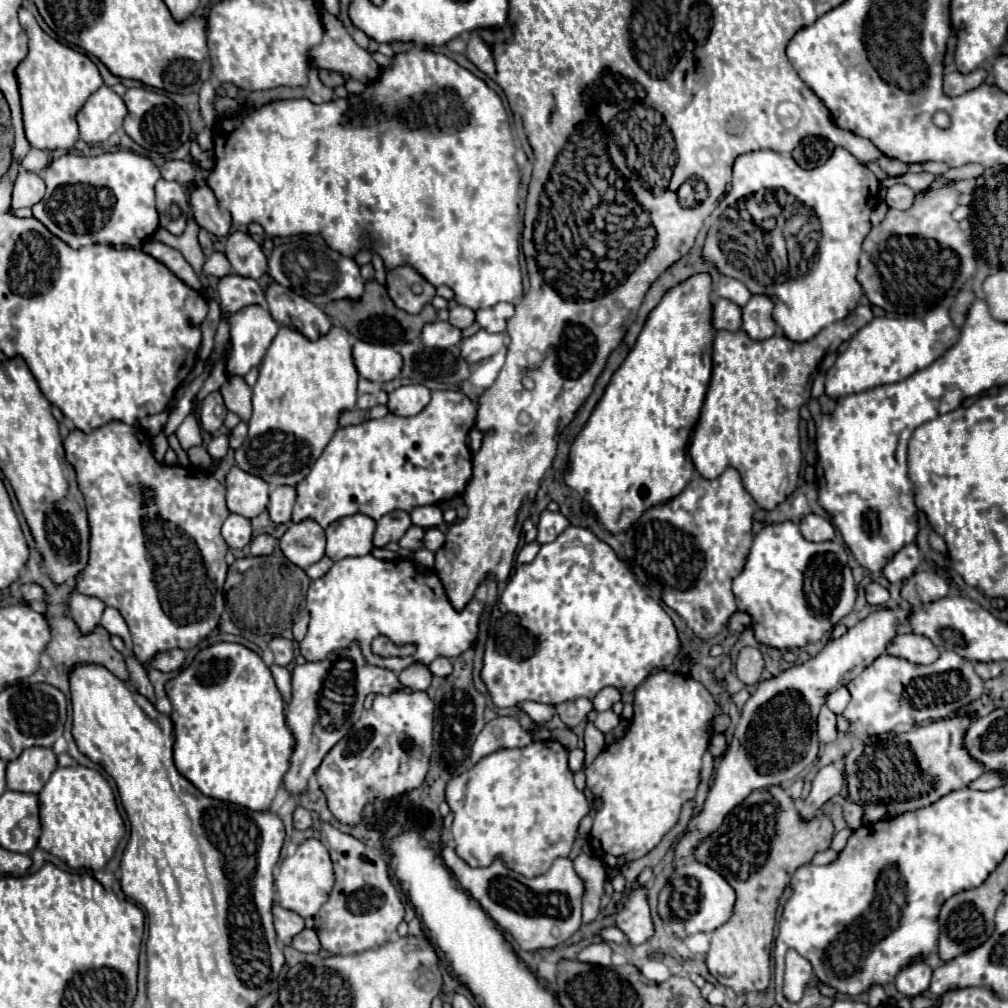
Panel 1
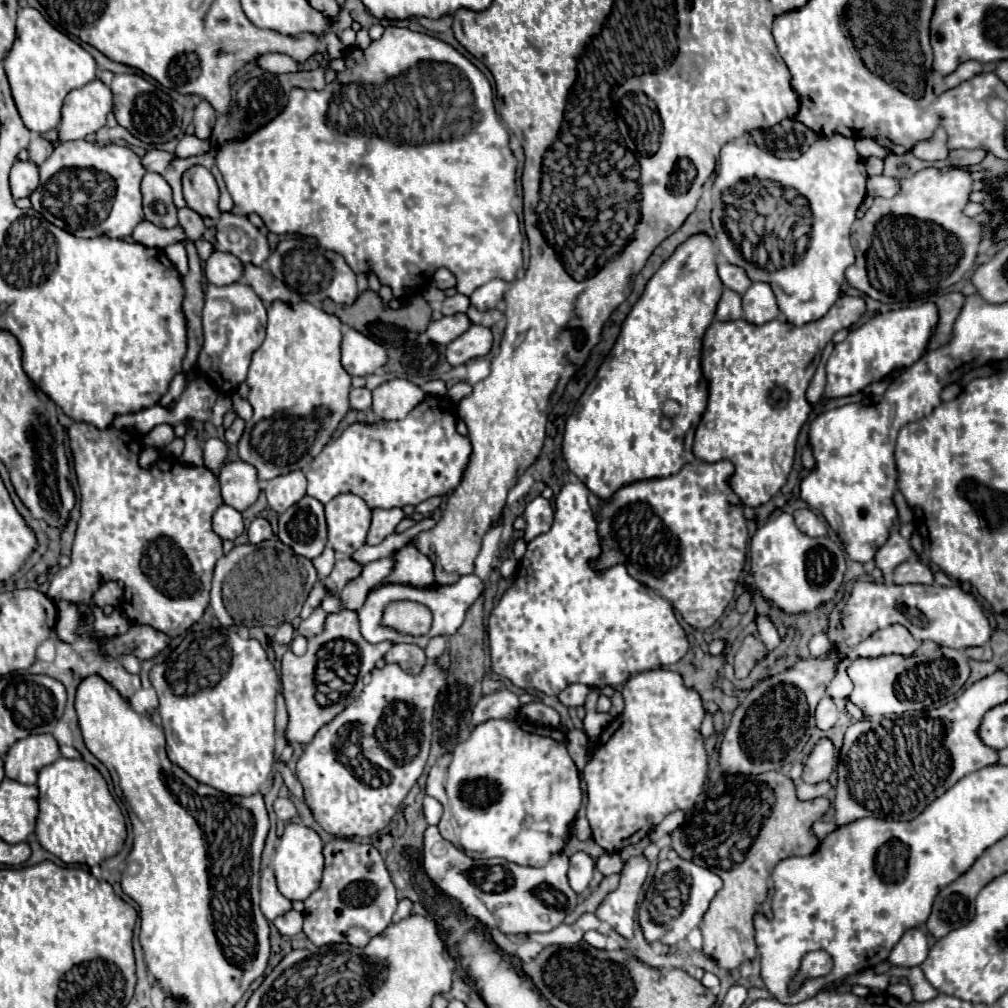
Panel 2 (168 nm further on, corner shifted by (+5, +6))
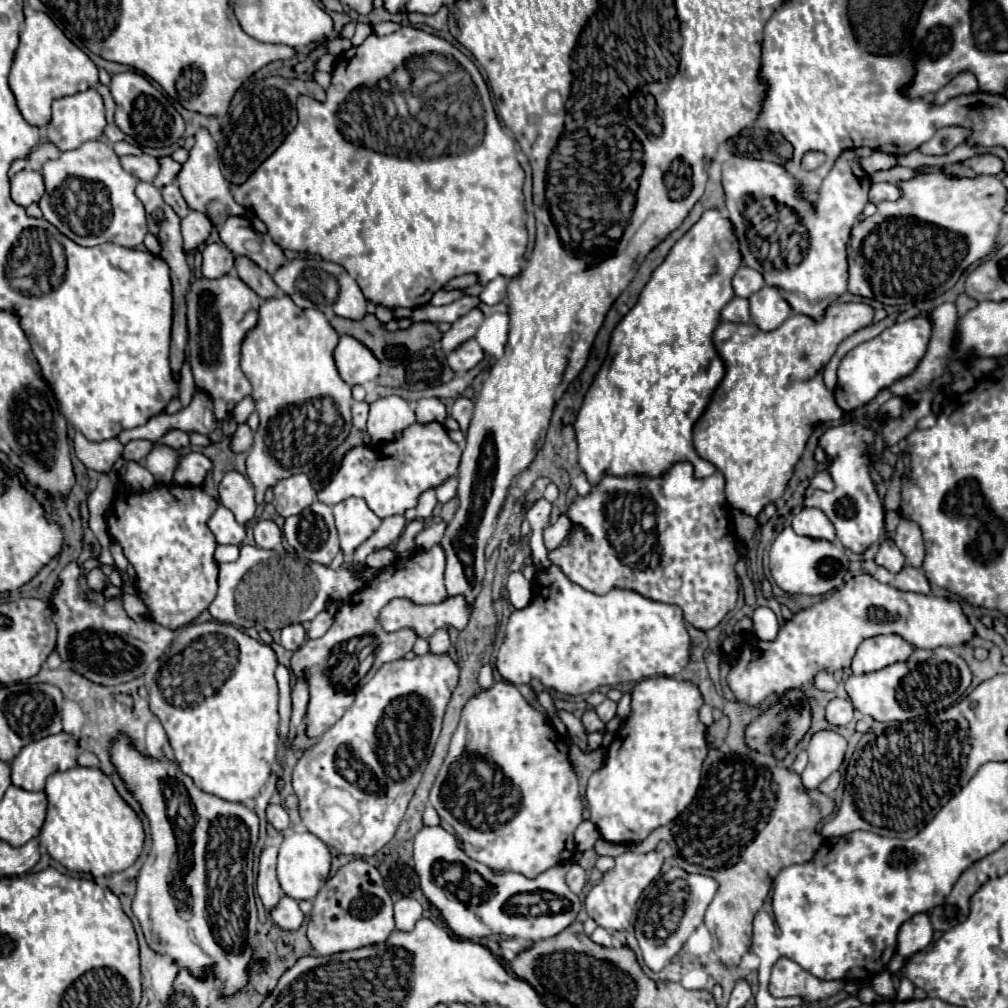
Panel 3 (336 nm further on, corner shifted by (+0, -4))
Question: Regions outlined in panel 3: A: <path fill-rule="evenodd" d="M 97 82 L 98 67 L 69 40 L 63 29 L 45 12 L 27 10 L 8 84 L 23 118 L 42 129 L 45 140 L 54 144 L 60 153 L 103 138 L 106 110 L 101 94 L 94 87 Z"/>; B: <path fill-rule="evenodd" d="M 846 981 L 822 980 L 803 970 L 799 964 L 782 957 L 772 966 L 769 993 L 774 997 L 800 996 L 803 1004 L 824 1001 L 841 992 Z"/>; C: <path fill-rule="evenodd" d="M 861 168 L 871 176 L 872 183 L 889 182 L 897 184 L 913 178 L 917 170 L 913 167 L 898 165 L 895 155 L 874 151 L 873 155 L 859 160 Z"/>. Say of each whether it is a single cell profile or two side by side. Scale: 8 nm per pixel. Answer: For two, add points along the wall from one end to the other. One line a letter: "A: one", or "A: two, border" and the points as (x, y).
A: two, border (93, 87), (70, 95), (57, 97), (51, 103), (50, 118), (43, 129)
B: one
C: two, border (897, 165), (875, 171), (870, 175)

